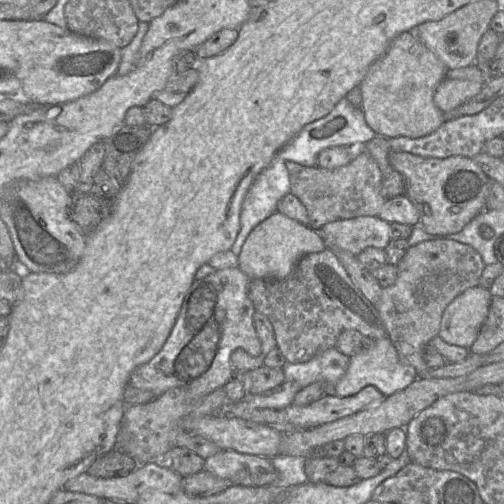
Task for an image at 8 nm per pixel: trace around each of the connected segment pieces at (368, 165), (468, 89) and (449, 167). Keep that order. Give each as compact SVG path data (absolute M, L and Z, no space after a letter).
M358 152L347 165L325 169L318 165L302 166L286 162L290 180L290 194L305 206L309 227L319 231L325 224L360 216L377 216L387 199L381 194L382 173L369 153Z
M446 77L437 86L433 101L446 114L477 95L483 87L479 82Z
M391 151L389 162L404 177L405 195L420 214L420 222L417 226L421 226L428 234L435 236L456 234L485 209L490 178L472 158L465 156L451 156L442 159L427 158L408 152Z

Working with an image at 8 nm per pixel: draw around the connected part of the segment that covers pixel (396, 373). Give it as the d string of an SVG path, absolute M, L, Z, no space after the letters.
M388 336L373 340L375 341L370 347L361 351L359 354L350 357L346 373L335 386L335 396L353 396L367 386L374 386L385 397L389 397L406 388L417 378L415 369L410 365L404 364L400 360L398 353Z

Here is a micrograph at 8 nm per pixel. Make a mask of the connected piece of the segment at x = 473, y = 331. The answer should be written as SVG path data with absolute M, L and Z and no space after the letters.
M480 286L471 287L458 295L445 309L438 336L448 344L470 348L486 320L493 296Z

